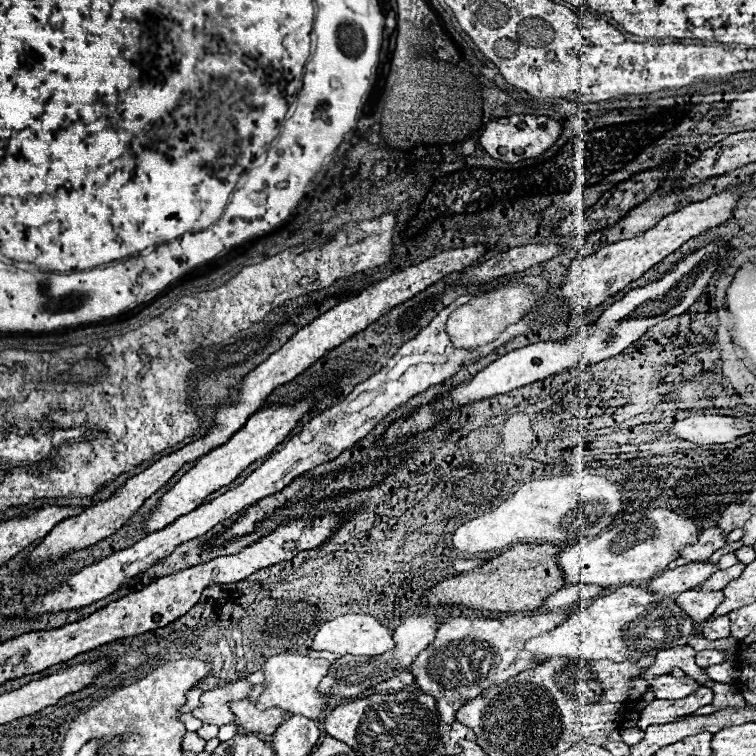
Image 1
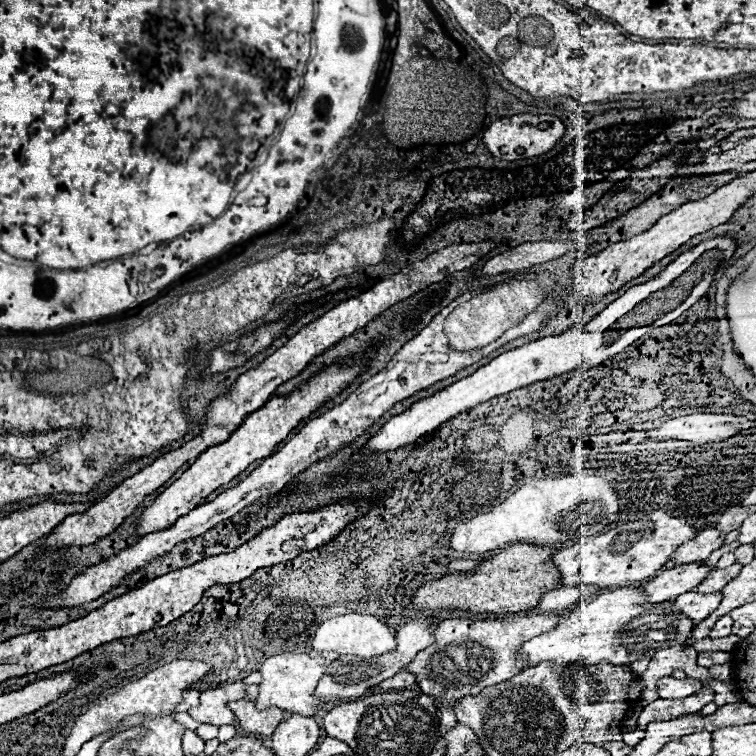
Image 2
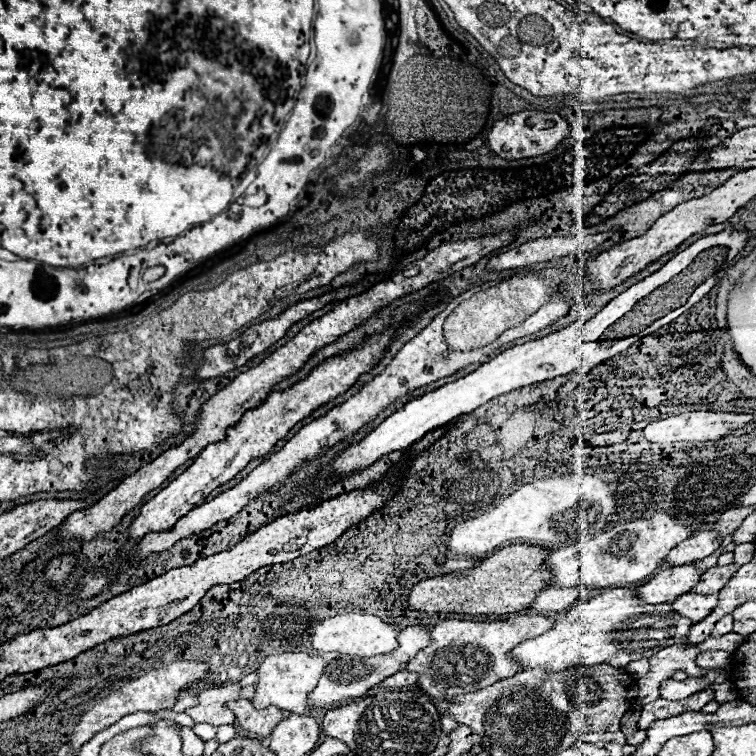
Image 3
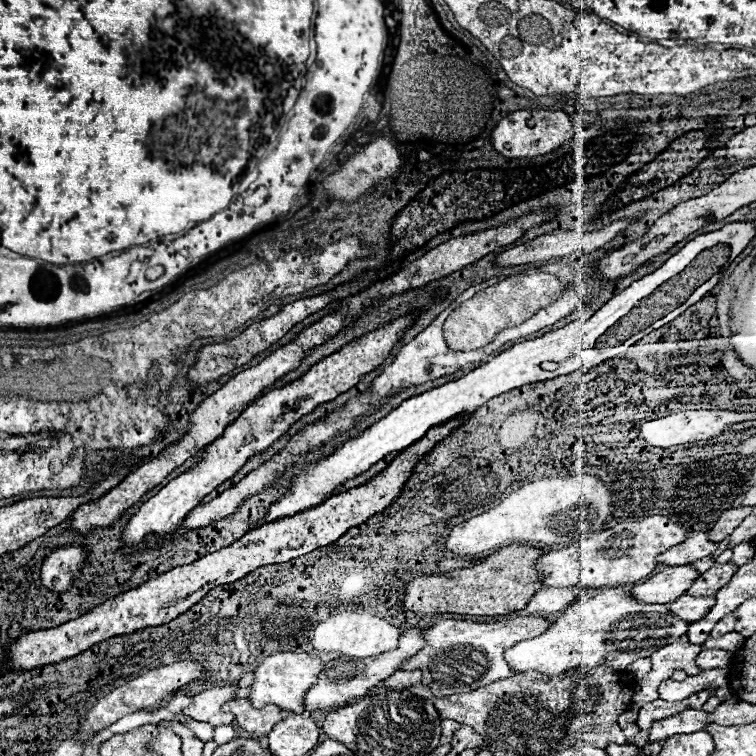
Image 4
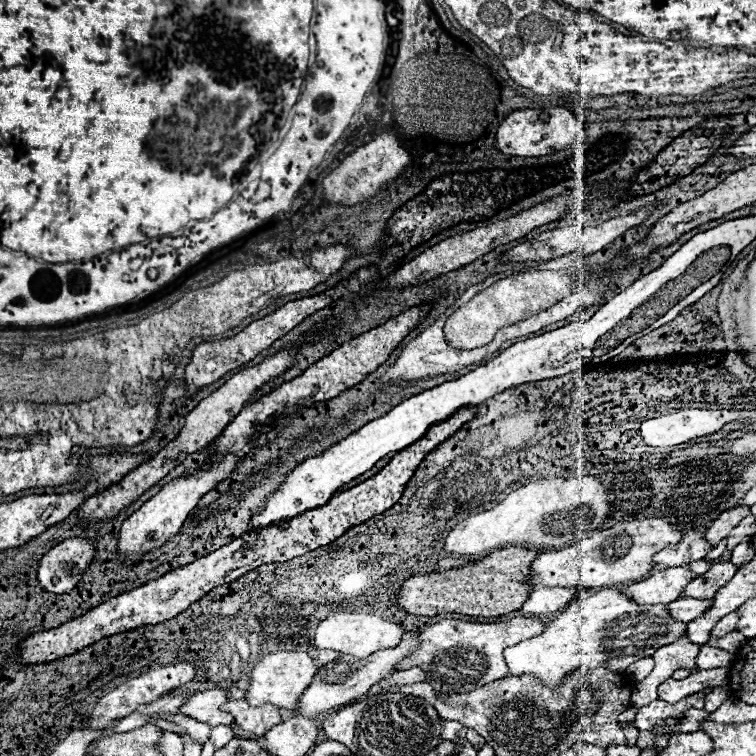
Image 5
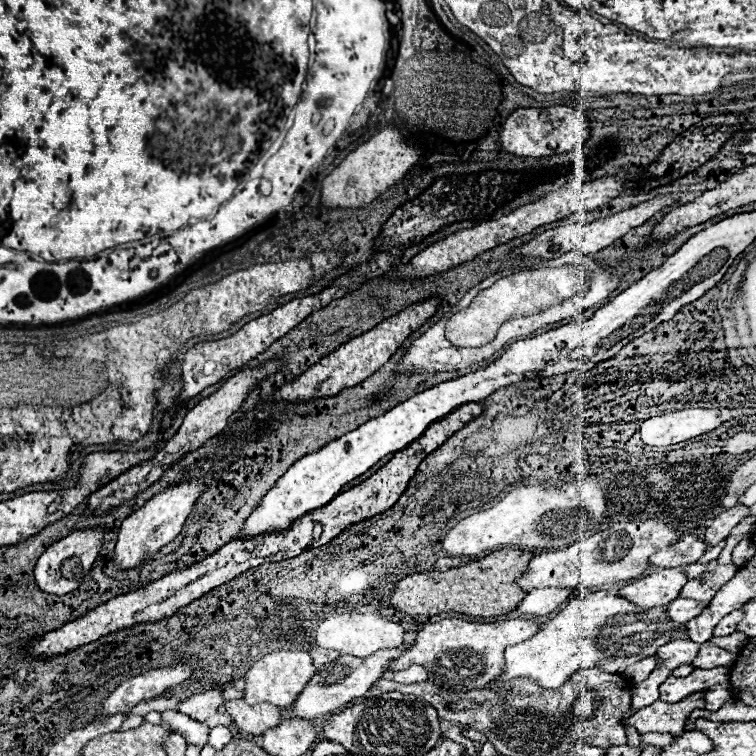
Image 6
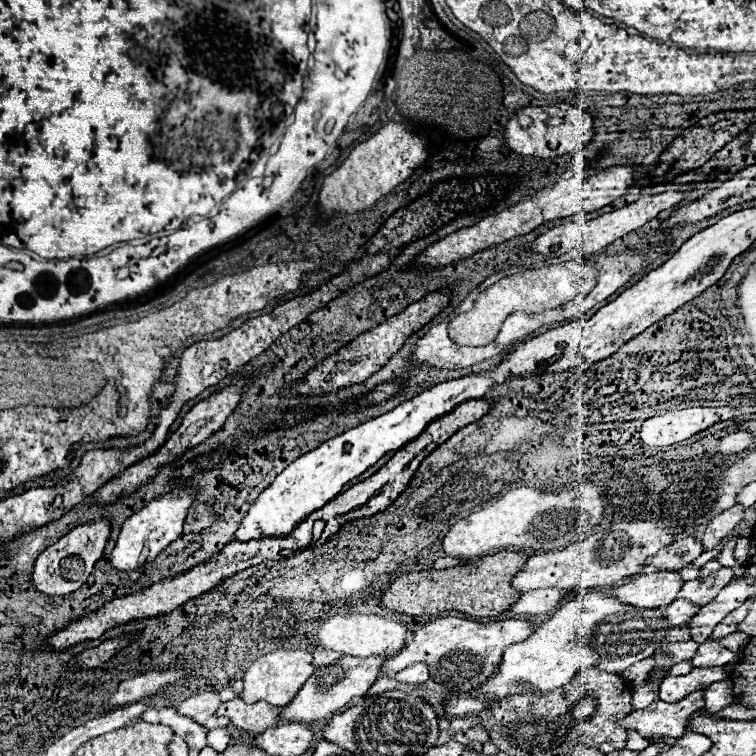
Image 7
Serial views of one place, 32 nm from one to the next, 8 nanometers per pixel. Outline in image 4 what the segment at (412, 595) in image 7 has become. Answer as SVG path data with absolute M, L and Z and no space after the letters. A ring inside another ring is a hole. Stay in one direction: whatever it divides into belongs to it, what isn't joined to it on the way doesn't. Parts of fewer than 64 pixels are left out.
M506 546L470 568L450 570L444 574L418 576L406 584L402 606L408 612L434 616L438 612L472 614L472 616L504 616L526 606L532 594L540 588L536 562L544 552L530 546Z

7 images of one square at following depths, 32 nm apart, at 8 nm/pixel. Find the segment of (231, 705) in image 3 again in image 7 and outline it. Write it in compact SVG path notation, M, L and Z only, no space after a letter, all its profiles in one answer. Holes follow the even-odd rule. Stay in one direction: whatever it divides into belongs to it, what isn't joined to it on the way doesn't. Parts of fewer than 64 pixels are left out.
M242 698L224 702L216 712L216 716L228 716L236 728L246 730L250 734L260 734L260 732L276 726L278 714L280 714L280 708L276 708L268 702L246 704Z

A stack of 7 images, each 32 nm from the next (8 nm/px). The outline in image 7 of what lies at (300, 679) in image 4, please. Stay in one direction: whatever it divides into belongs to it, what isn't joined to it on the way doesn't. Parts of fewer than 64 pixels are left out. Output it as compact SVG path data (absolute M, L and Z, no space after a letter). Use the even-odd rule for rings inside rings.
M274 650L258 660L244 672L244 690L242 690L242 700L252 704L252 702L270 702L272 706L286 706L298 690L304 686L304 682L312 676L314 666L312 666L312 654L304 650Z

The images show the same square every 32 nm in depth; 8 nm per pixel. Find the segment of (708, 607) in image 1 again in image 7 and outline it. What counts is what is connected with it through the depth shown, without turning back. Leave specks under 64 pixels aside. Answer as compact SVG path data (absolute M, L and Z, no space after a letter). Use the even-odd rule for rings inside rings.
M676 600L668 604L664 610L664 620L668 620L672 626L682 626L686 620L690 620L694 614L698 614L698 608L694 608L692 602L686 600Z

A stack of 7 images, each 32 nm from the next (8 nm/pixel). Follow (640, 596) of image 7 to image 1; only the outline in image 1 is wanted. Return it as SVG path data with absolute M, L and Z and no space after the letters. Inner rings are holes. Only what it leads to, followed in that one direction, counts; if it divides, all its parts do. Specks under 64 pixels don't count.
M690 562L684 566L676 566L672 570L664 570L658 578L648 584L652 600L676 598L678 594L698 588L704 580L708 580L718 570L716 564L710 562Z

